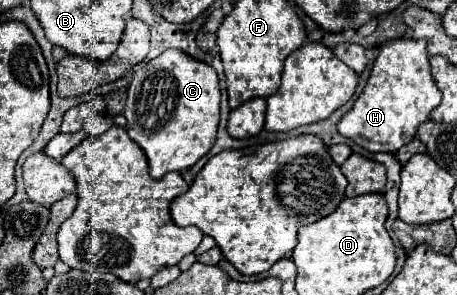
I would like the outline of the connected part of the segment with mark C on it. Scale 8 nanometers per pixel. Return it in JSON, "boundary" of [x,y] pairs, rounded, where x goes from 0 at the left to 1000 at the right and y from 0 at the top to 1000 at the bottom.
{"boundary":[[[368,166],[298,234],[271,369],[276,444],[311,498],[337,607],[372,580],[403,580],[446,532],[473,471],[481,390],[481,295],[473,241],[398,173]]]}

